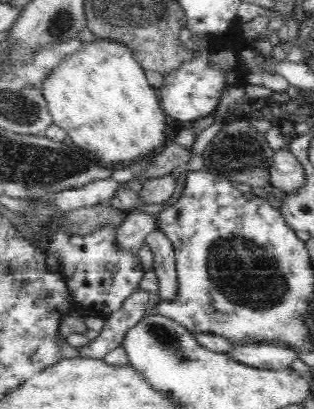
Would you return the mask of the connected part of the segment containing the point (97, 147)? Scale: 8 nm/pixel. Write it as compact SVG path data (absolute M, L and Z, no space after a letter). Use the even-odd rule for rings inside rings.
M99 36L93 42L82 42L73 52L63 53L57 64L41 78L41 94L52 117L53 125L60 126L80 148L99 158L101 164L123 164L155 151L165 141L167 124L158 103L157 90L145 77L145 69L135 51L116 37Z

